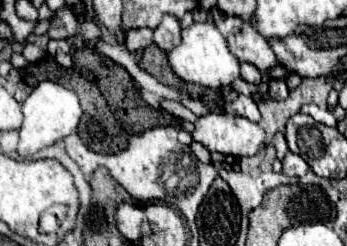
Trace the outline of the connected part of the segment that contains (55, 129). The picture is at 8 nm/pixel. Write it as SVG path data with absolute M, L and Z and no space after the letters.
M45 80L23 102L23 114L25 114L25 120L23 120L23 126L19 128L21 140L19 140L19 148L17 148L19 156L35 154L37 150L47 148L47 146L63 140L65 136L73 134L77 130L77 124L79 124L83 112L79 106L79 98L75 96L73 90Z

